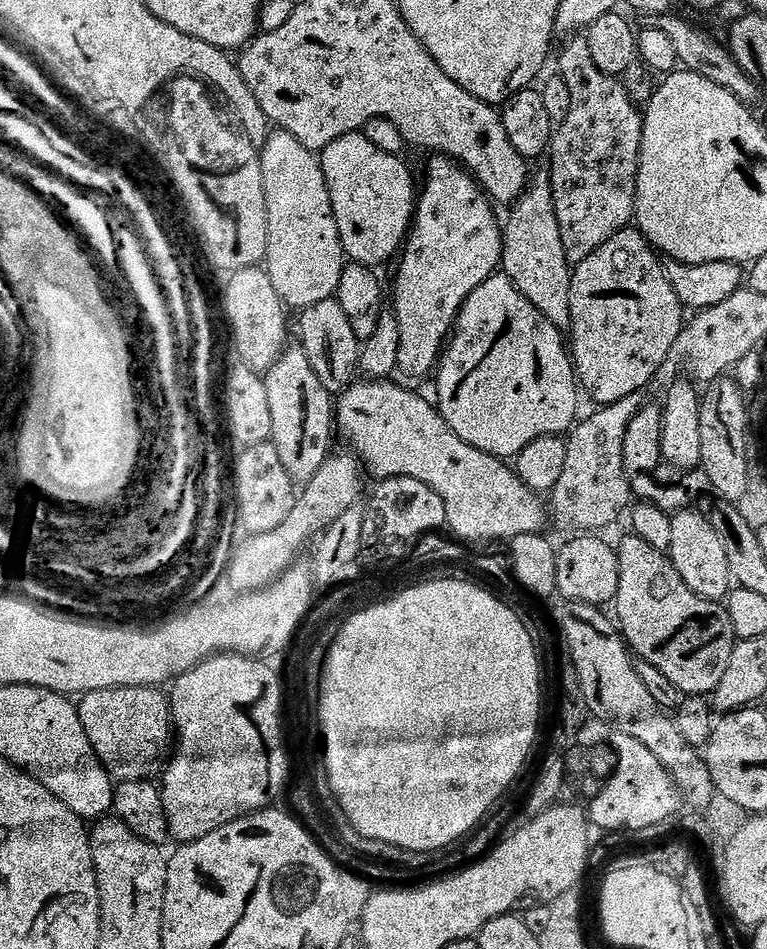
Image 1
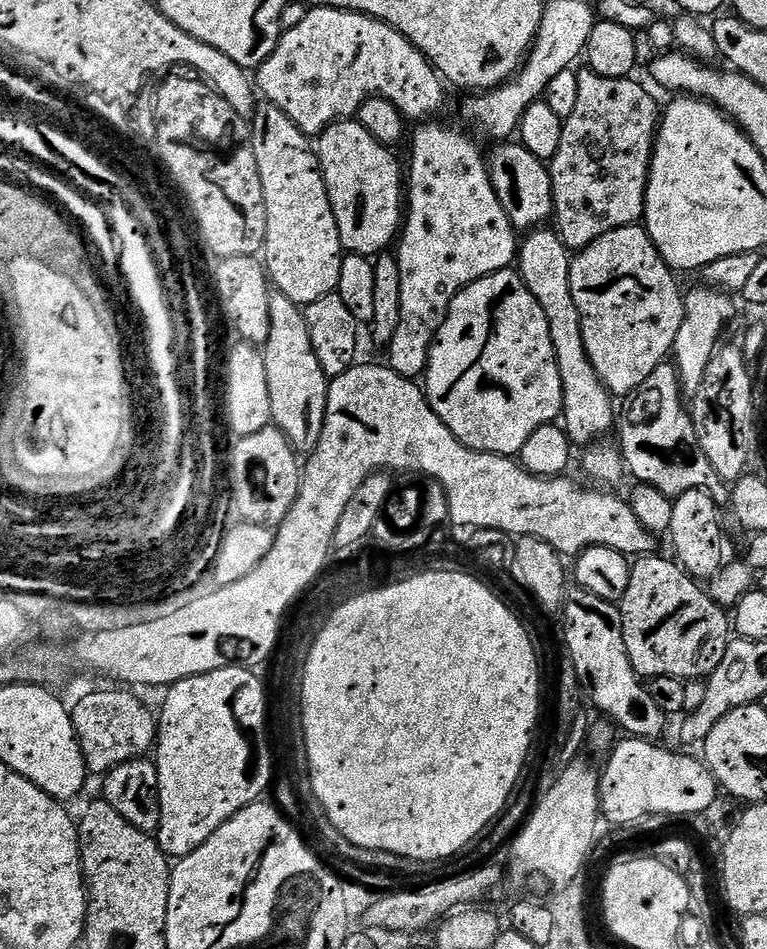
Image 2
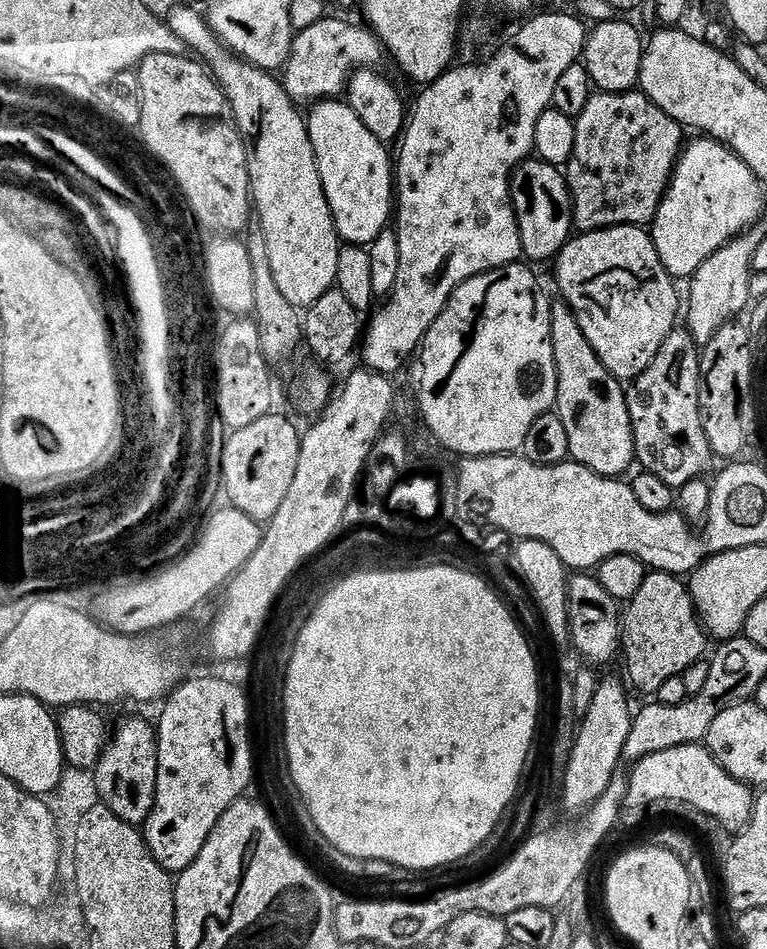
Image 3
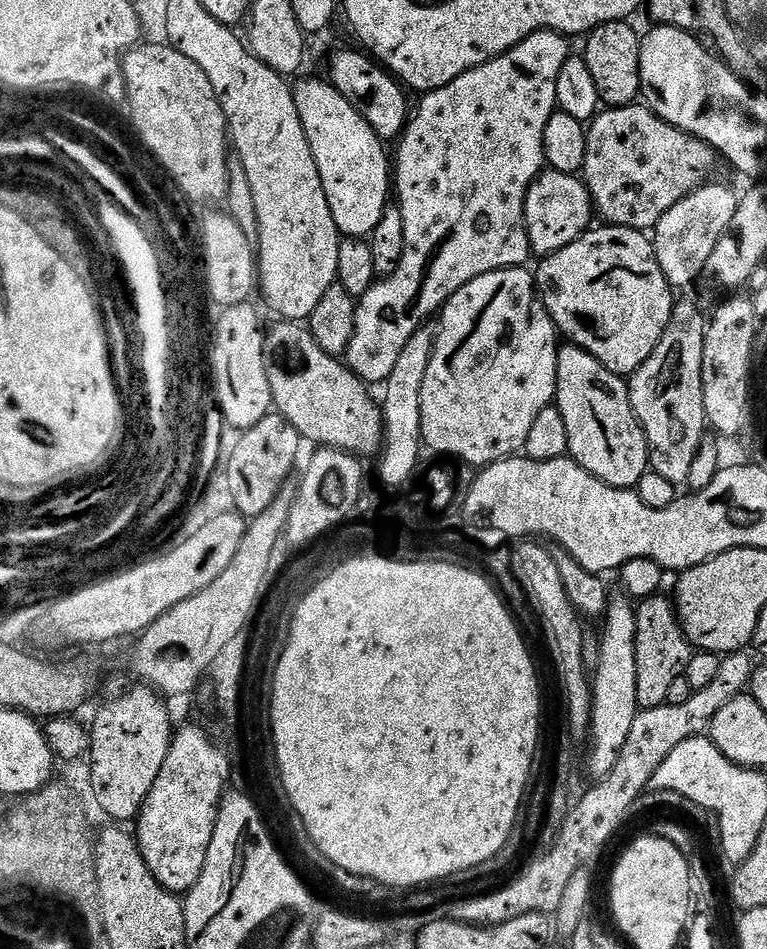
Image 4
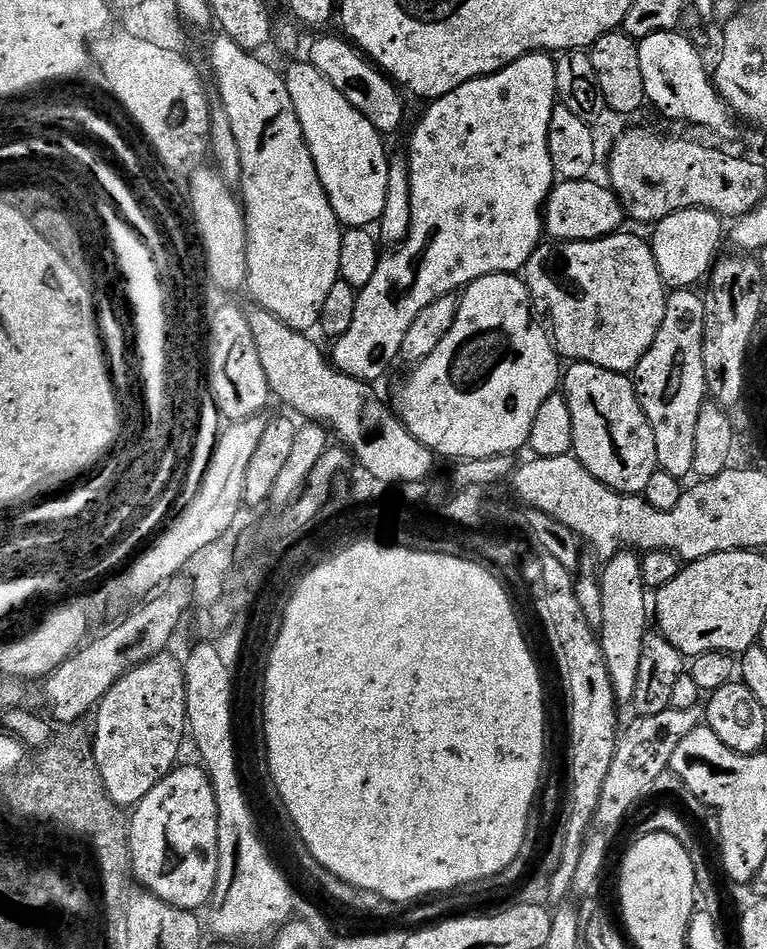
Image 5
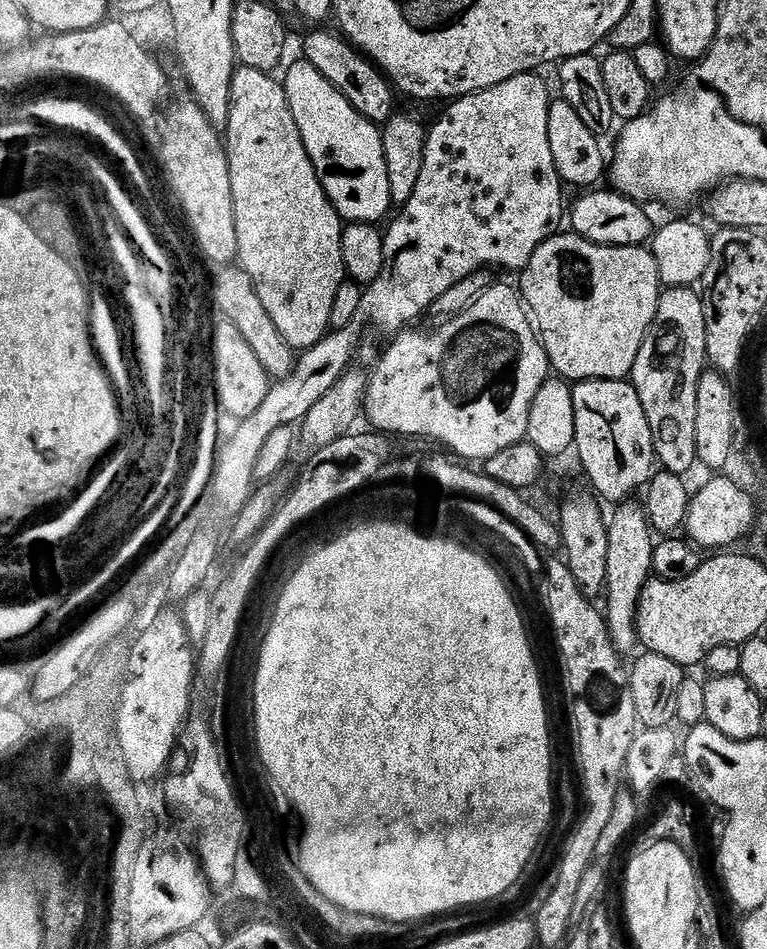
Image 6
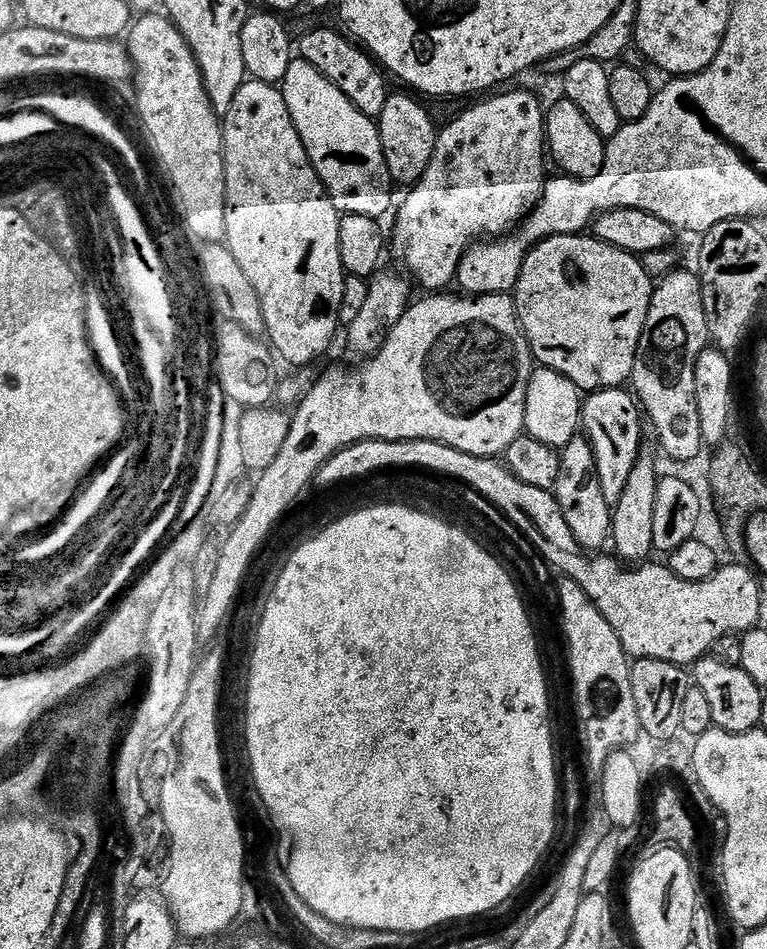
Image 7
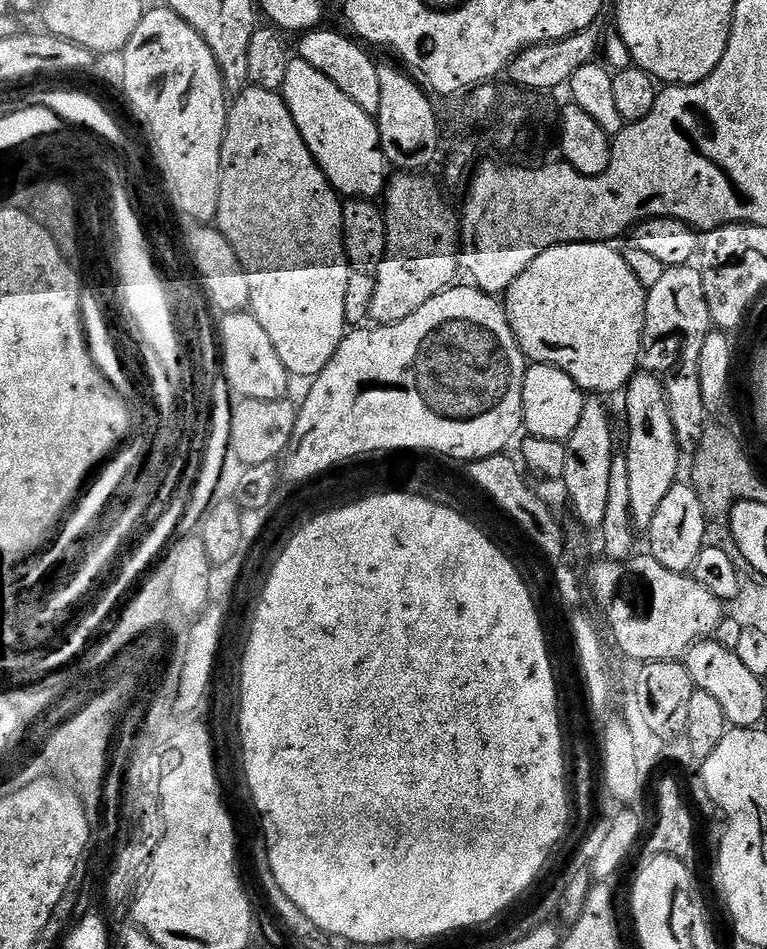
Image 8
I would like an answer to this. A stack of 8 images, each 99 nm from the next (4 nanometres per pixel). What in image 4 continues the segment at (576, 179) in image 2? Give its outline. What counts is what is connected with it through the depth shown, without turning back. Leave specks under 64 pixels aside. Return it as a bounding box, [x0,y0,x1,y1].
[582,102,718,233]

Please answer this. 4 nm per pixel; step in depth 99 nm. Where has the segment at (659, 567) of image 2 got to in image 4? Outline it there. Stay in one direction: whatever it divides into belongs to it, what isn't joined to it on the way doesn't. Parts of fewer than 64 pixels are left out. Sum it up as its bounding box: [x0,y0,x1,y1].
[636,594,694,709]

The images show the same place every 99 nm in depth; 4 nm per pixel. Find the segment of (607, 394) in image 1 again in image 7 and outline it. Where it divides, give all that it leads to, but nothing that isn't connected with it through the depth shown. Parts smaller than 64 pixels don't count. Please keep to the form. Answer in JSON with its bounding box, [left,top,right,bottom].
[514,235,653,394]

